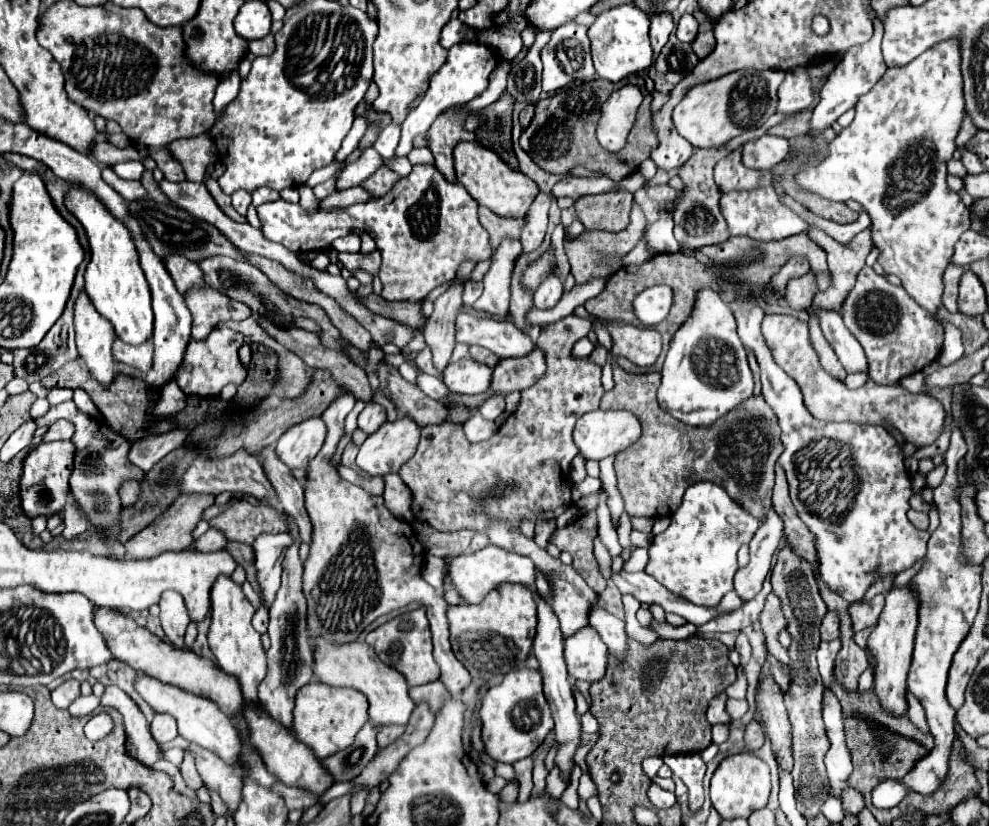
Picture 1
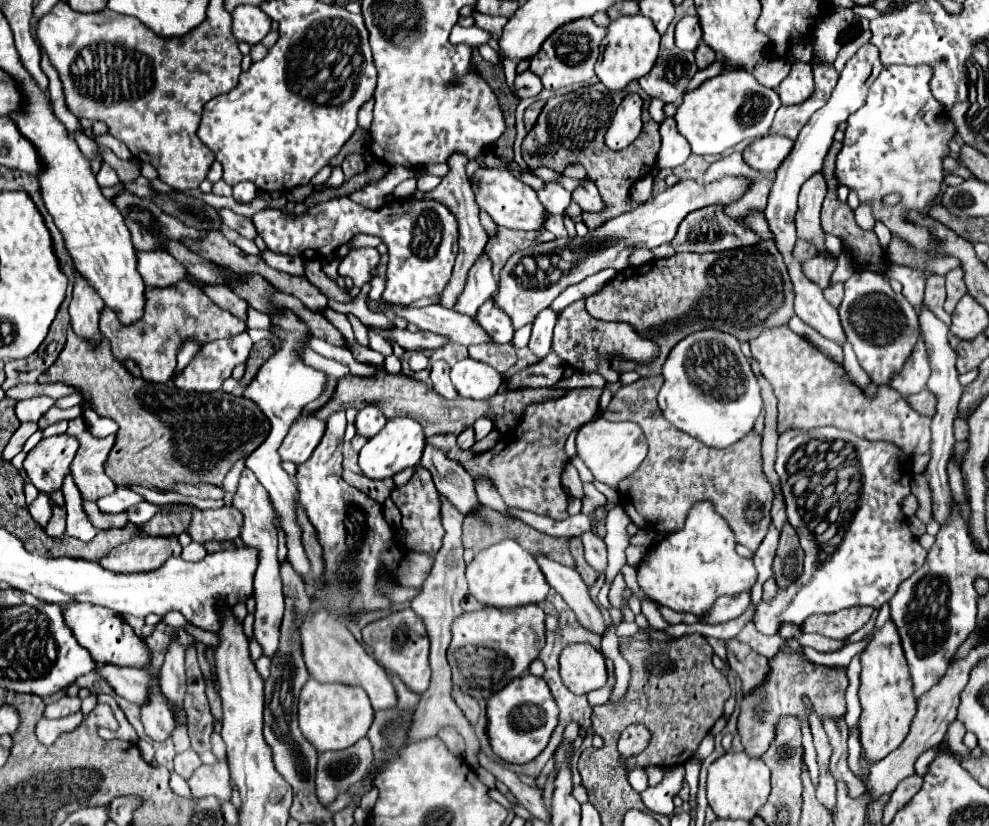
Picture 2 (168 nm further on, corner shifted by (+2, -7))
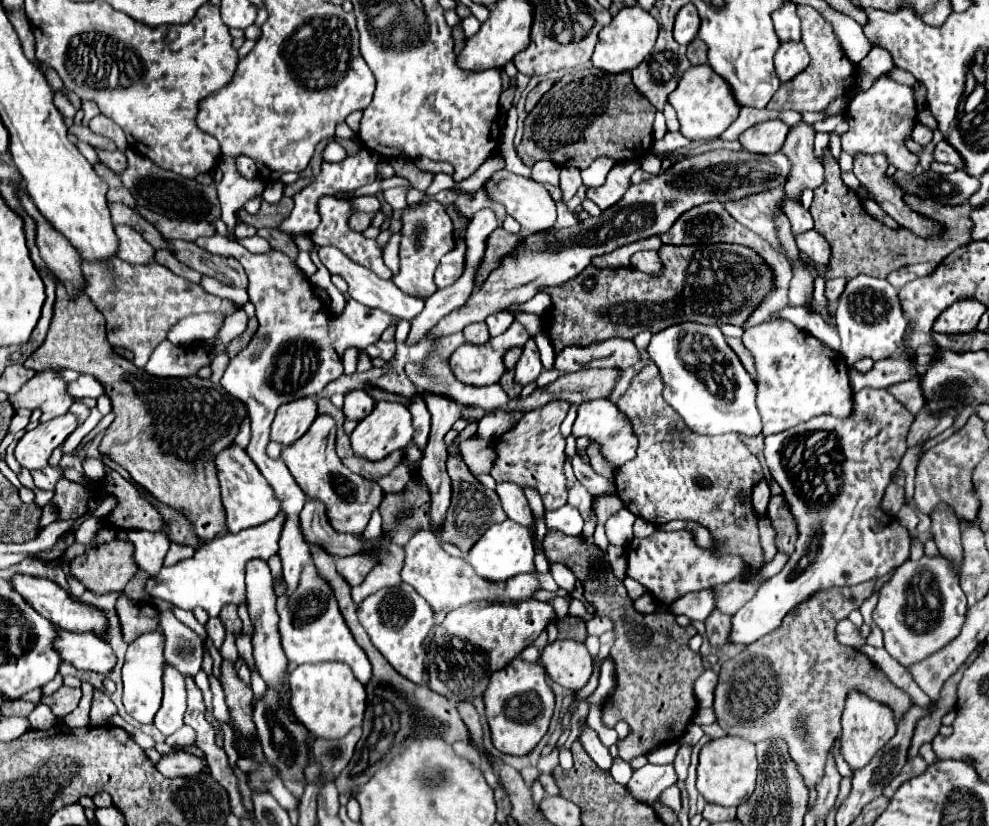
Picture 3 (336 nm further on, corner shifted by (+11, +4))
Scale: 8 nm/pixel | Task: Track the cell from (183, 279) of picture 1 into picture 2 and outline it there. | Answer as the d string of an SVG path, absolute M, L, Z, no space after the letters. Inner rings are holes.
M135 252L137 268L147 286L173 286L187 278L185 268L167 252Z

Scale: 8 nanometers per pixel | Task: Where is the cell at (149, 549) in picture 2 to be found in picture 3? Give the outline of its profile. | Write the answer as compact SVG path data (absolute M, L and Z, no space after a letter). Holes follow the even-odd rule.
M114 539L110 543L88 549L70 561L72 575L76 575L86 589L94 593L122 591L138 571L134 559L134 545L128 539Z

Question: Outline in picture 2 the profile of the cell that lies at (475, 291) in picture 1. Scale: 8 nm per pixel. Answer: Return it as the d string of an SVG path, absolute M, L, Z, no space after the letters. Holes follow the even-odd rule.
M483 252L467 274L465 288L461 296L457 296L457 308L453 308L455 312L461 312L465 316L475 316L479 306L497 292L497 280L491 268L493 262L487 256L487 252Z

